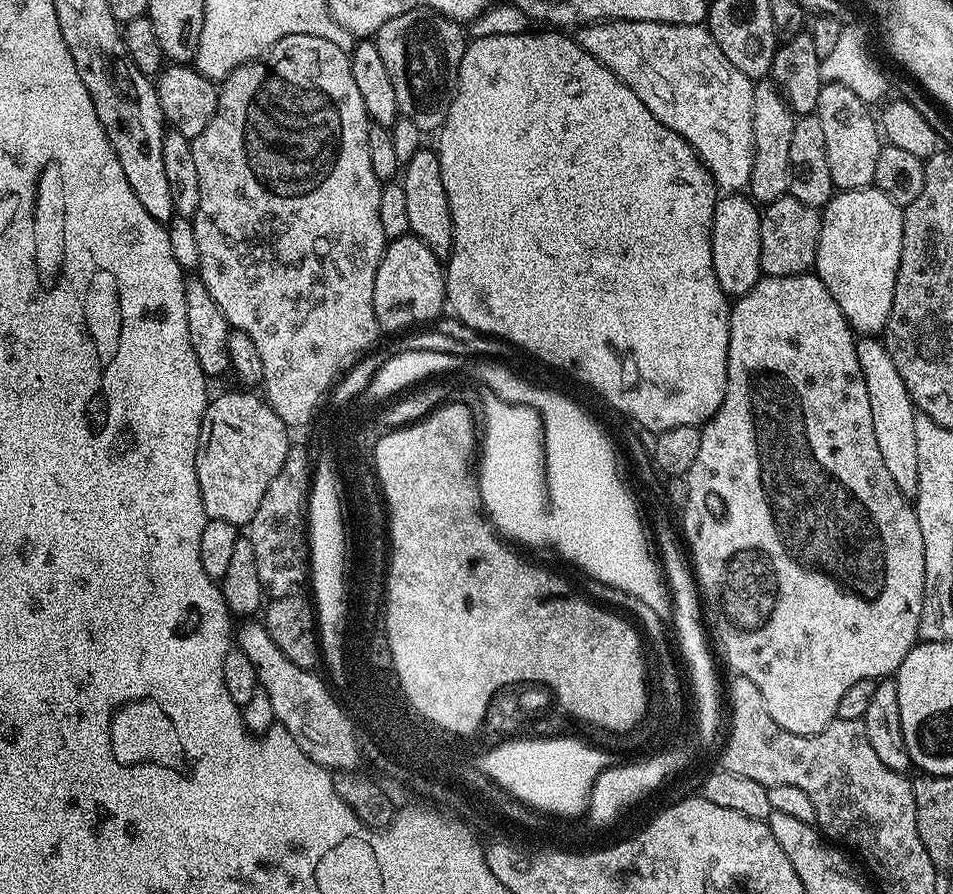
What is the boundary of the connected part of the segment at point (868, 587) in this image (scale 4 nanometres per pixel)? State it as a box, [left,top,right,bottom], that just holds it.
[682,274,926,734]

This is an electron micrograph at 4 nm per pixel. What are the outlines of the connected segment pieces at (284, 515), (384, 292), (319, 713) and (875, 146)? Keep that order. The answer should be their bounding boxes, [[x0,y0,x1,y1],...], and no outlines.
[[246,443,313,597],[374,235,446,334],[234,622,359,770],[814,82,882,192]]

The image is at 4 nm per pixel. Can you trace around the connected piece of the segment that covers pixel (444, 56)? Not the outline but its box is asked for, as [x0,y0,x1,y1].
[374,8,466,133]

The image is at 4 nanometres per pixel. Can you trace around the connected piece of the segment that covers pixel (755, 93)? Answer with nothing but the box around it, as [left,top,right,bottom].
[747,78,797,206]

